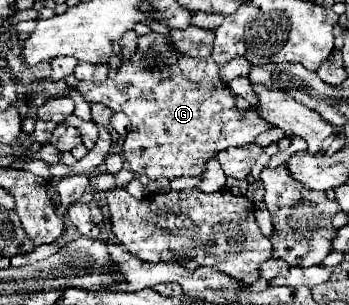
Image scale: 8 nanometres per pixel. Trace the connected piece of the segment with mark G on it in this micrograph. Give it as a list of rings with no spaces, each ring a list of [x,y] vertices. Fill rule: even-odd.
[[[149,33],[139,37],[139,47],[135,55],[121,63],[119,73],[113,79],[107,79],[103,83],[89,83],[79,81],[77,85],[67,85],[65,81],[35,81],[21,87],[21,95],[25,97],[29,107],[39,107],[41,101],[51,97],[65,97],[65,91],[79,91],[87,103],[103,103],[109,109],[123,111],[131,119],[131,131],[127,133],[123,141],[123,157],[129,163],[133,173],[143,173],[149,179],[173,179],[173,177],[197,177],[205,169],[205,163],[217,155],[217,151],[237,147],[243,143],[251,143],[259,133],[263,133],[273,125],[257,117],[253,109],[247,113],[241,113],[235,107],[235,99],[227,87],[227,83],[219,75],[219,65],[211,59],[193,59],[187,55],[181,55],[173,49],[169,37],[163,37],[159,33]]]

